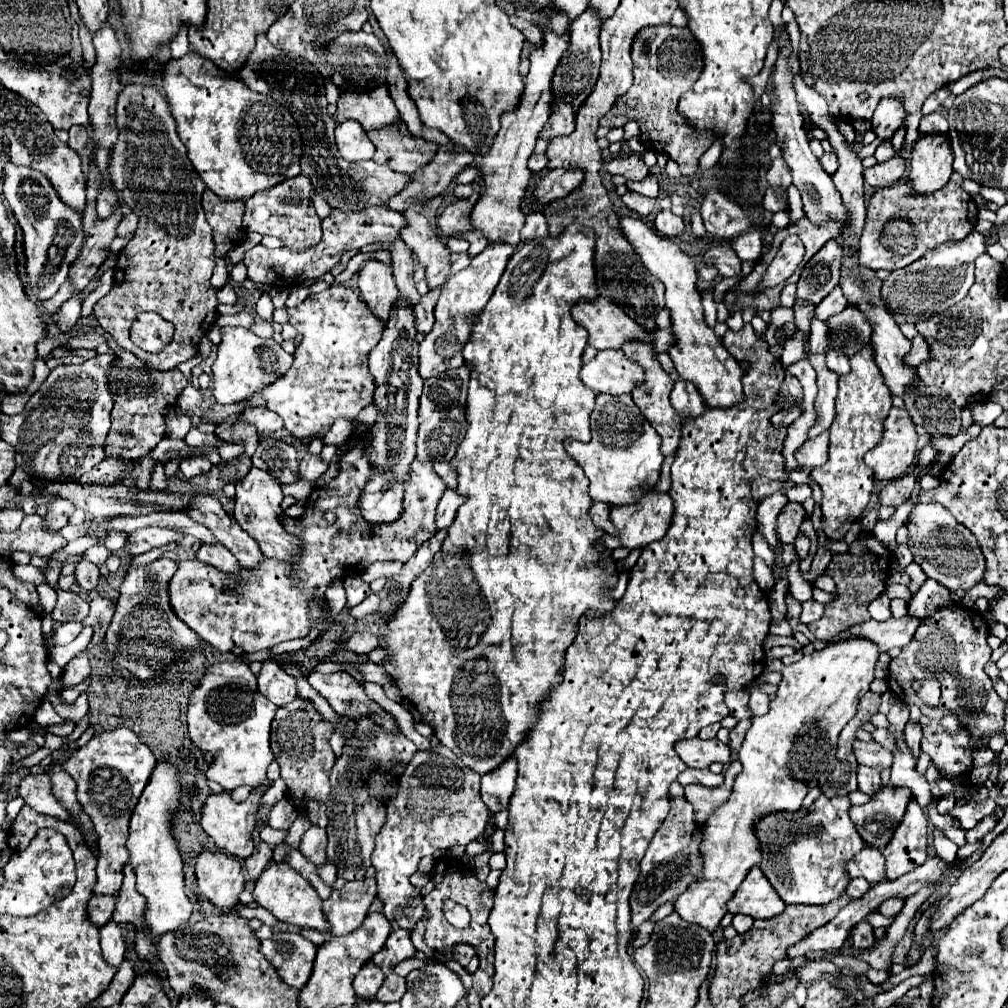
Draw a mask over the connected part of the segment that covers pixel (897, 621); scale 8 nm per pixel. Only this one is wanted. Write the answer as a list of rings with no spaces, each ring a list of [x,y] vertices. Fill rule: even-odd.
[[[906,614],[902,618],[890,618],[886,622],[868,620],[860,626],[852,626],[842,636],[836,636],[832,642],[842,640],[842,638],[860,636],[860,638],[868,638],[874,644],[878,644],[880,652],[888,652],[894,646],[906,646],[910,642],[910,638],[914,638],[914,634],[922,622],[924,622],[922,618],[910,618],[910,614]]]

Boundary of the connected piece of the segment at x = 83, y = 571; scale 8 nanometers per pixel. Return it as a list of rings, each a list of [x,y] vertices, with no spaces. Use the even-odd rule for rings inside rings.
[[[82,560],[78,566],[76,566],[76,582],[82,586],[82,588],[86,588],[86,590],[92,590],[96,584],[98,584],[98,580],[100,580],[100,570],[98,570],[98,566],[96,564],[92,564],[92,562],[88,562],[88,560]]]

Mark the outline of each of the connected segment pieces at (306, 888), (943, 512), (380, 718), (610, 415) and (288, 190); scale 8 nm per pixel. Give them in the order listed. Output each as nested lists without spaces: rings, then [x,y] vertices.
[[[272,862],[260,874],[260,878],[256,882],[256,888],[254,888],[254,896],[256,896],[256,902],[262,908],[270,910],[280,922],[286,922],[286,924],[292,924],[292,926],[298,926],[298,928],[308,926],[308,928],[314,928],[314,930],[320,930],[320,932],[324,932],[328,928],[328,924],[324,920],[324,914],[322,914],[320,896],[310,886],[310,882],[304,880],[302,874],[296,872],[286,862]]]
[[[936,502],[916,504],[910,514],[908,534],[908,546],[912,550],[914,562],[922,566],[928,578],[940,582],[950,590],[972,590],[978,582],[982,582],[986,560],[982,548],[978,546],[978,540],[974,538],[974,534],[970,534],[970,530],[956,522],[956,518],[944,506]]]
[[[312,672],[308,680],[310,680],[310,686],[330,702],[334,712],[348,716],[350,720],[372,714],[376,724],[384,726],[386,730],[394,730],[398,726],[388,712],[384,712],[374,700],[370,700],[364,694],[360,684],[348,672],[334,672],[330,676]]]
[[[630,394],[622,396],[596,396],[598,414],[594,416],[594,436],[588,444],[566,440],[566,452],[580,464],[586,472],[590,486],[588,494],[592,500],[600,500],[606,504],[634,504],[638,502],[650,488],[656,486],[660,478],[660,468],[664,456],[660,452],[660,438],[650,422],[642,416],[638,406],[634,404]]]
[[[298,174],[286,182],[280,182],[278,186],[272,186],[270,190],[254,194],[254,198],[246,200],[246,210],[244,210],[246,230],[276,236],[290,250],[308,250],[310,246],[316,246],[322,240],[322,220],[318,218],[312,206],[310,192],[312,192],[312,182],[308,182],[306,176]]]

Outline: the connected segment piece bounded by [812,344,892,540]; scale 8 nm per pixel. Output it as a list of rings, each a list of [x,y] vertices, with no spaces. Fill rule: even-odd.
[[[866,344],[852,356],[852,372],[840,376],[840,388],[836,396],[836,418],[830,426],[830,450],[828,462],[812,470],[812,478],[822,488],[822,528],[830,540],[840,540],[850,524],[860,518],[868,506],[874,486],[874,472],[864,464],[864,454],[874,448],[882,438],[882,418],[892,408],[892,394],[884,384],[884,378],[874,362],[874,348]]]

